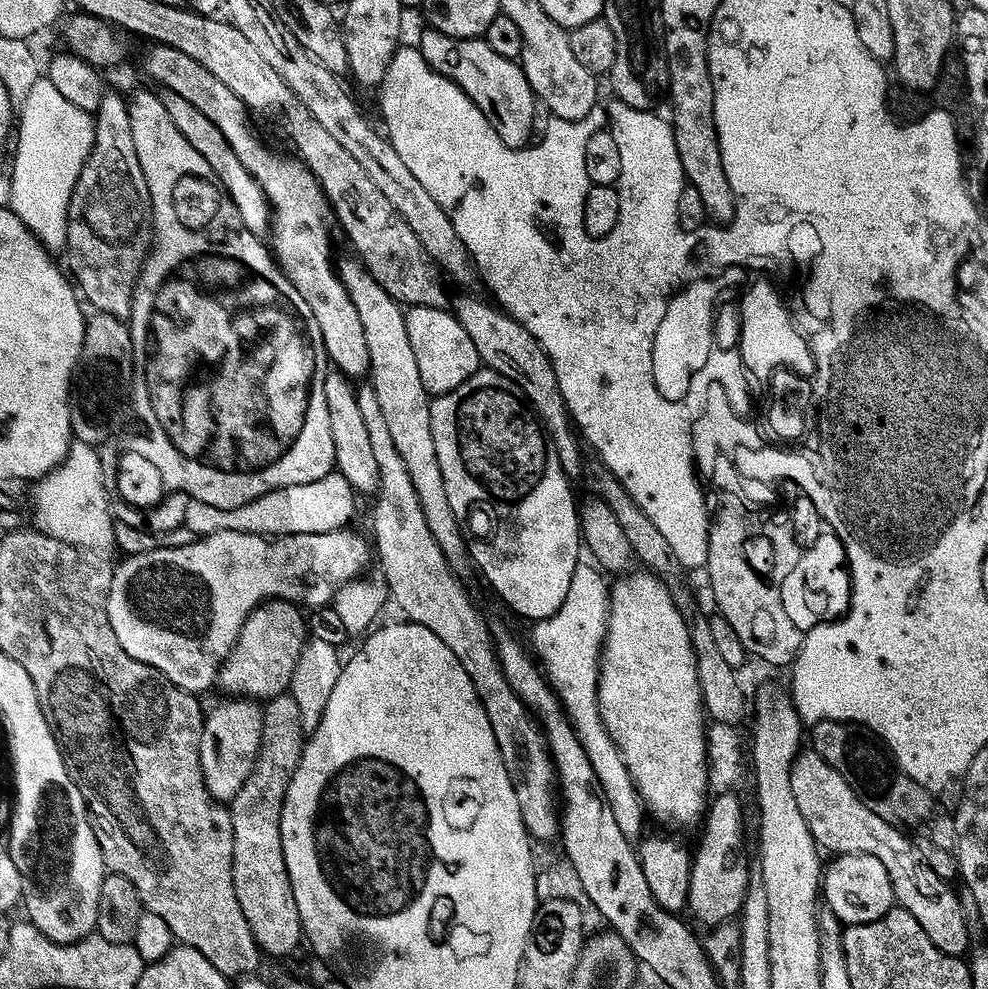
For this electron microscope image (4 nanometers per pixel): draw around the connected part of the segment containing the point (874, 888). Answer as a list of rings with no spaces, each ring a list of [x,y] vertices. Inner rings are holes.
[[[840,854],[829,860],[832,861],[827,861],[822,872],[822,900],[841,925],[874,922],[893,908],[896,895],[890,886],[890,874],[886,874],[886,866],[878,858],[870,858],[870,854]]]

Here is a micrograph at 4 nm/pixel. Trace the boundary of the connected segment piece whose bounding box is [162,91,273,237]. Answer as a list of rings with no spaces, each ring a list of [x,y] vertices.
[[[165,91],[162,99],[166,111],[170,113],[170,122],[174,122],[178,130],[182,130],[182,138],[186,138],[186,142],[190,142],[190,146],[194,146],[194,150],[198,150],[198,154],[202,154],[206,162],[210,162],[210,170],[214,170],[220,187],[234,202],[242,222],[246,222],[246,226],[255,236],[263,237],[269,231],[273,210],[269,207],[268,198],[262,186],[251,176],[250,170],[246,170],[246,166],[238,160],[238,154],[234,154],[234,150],[230,148],[230,142],[222,138],[218,126],[214,126],[214,122],[210,122],[206,114],[194,110],[194,106],[190,106],[190,102],[186,102],[178,94]]]

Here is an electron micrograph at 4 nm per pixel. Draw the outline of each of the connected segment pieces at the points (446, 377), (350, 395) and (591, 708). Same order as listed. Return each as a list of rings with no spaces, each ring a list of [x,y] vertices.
[[[414,305],[404,312],[406,332],[409,335],[415,361],[425,390],[429,394],[449,392],[466,382],[481,367],[478,350],[470,342],[470,334],[462,330],[458,318],[448,308]]]
[[[329,371],[326,378],[326,408],[330,410],[330,434],[334,438],[334,468],[344,475],[346,482],[350,482],[357,493],[372,494],[380,484],[378,462],[374,462],[374,450],[370,450],[370,434],[366,431],[366,421],[362,418],[362,410],[358,410],[357,389],[352,386],[353,381],[343,373]]]
[[[577,570],[570,582],[570,590],[566,590],[566,602],[562,602],[562,606],[554,614],[550,614],[550,618],[537,620],[531,625],[532,644],[536,647],[534,652],[542,665],[544,676],[567,713],[582,747],[585,748],[586,758],[590,760],[590,765],[594,766],[594,774],[600,783],[599,789],[604,793],[610,810],[614,810],[618,830],[622,830],[627,840],[636,842],[645,831],[644,802],[630,778],[630,770],[626,770],[622,762],[618,746],[614,746],[610,734],[604,728],[596,705],[600,650],[604,642],[604,631],[608,628],[610,595],[609,585],[604,585],[605,577],[599,571],[596,572]]]

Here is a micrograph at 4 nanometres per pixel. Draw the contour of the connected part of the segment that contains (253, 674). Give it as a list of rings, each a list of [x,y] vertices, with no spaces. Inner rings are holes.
[[[265,600],[248,615],[236,644],[220,665],[218,688],[229,697],[257,702],[285,695],[291,689],[294,666],[298,666],[305,643],[305,613],[289,600]]]

